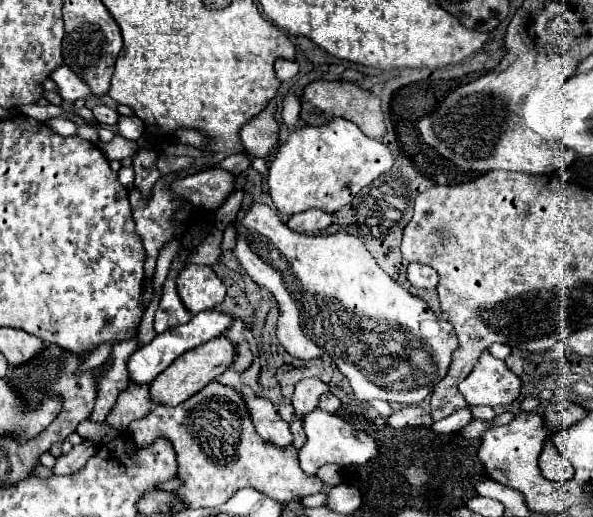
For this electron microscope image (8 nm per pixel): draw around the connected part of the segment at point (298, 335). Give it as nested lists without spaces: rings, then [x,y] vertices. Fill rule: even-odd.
[[[259,202],[243,210],[243,218],[237,216],[231,224],[237,230],[237,244],[233,248],[235,258],[253,282],[271,290],[279,302],[281,316],[277,322],[277,338],[291,356],[301,360],[331,356],[337,368],[381,366],[381,372],[349,370],[347,374],[339,368],[353,386],[359,402],[385,400],[389,404],[417,404],[447,372],[451,352],[455,350],[455,328],[447,320],[439,320],[423,300],[411,296],[395,280],[391,280],[377,266],[359,238],[345,232],[317,236],[299,234],[279,218],[277,210],[271,210],[267,204]]]

